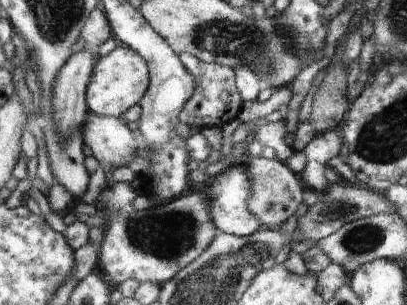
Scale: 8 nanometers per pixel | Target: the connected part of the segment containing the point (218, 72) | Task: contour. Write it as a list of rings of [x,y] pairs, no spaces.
[[[186,52],[181,53],[180,58],[186,71],[194,77],[196,84],[193,97],[185,103],[185,107],[181,111],[180,121],[191,128],[201,129],[210,127],[210,125],[224,125],[224,123],[230,123],[232,119],[236,119],[240,113],[242,99],[240,99],[241,93],[237,90],[236,72],[233,68],[222,64],[203,62]]]

